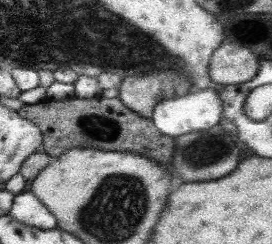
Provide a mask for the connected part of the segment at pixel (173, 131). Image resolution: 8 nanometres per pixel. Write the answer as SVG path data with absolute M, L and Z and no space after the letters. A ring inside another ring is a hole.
M202 89L161 98L150 119L163 136L181 136L215 126L221 120L221 113L217 92Z

